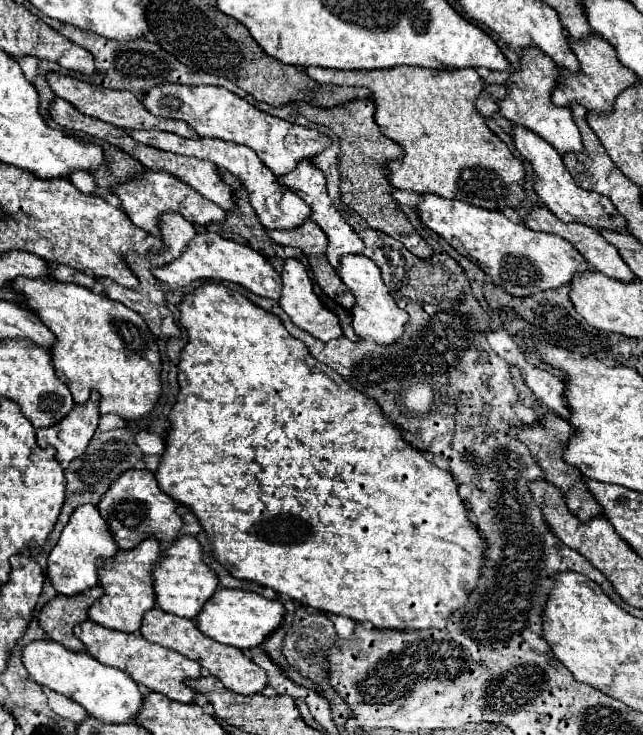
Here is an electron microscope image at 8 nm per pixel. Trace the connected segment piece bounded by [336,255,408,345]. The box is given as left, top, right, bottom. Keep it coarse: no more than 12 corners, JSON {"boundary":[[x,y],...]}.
{"boundary":[[342,255],[336,273],[356,297],[352,327],[380,345],[402,339],[396,307],[376,263]]}

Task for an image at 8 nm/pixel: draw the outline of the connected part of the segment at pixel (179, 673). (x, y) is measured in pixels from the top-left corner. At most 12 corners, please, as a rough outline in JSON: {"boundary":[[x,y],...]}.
{"boundary":[[92,619],[74,635],[96,661],[192,703],[200,665],[138,633]]}

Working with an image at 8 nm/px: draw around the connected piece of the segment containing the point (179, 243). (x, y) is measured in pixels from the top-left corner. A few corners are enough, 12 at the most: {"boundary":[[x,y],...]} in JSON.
{"boundary":[[176,213],[160,215],[162,243],[180,255],[196,235]]}

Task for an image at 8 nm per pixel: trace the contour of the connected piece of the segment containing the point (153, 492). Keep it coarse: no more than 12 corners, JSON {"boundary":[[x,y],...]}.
{"boundary":[[148,469],[118,475],[98,503],[118,547],[172,543],[178,503]]}

